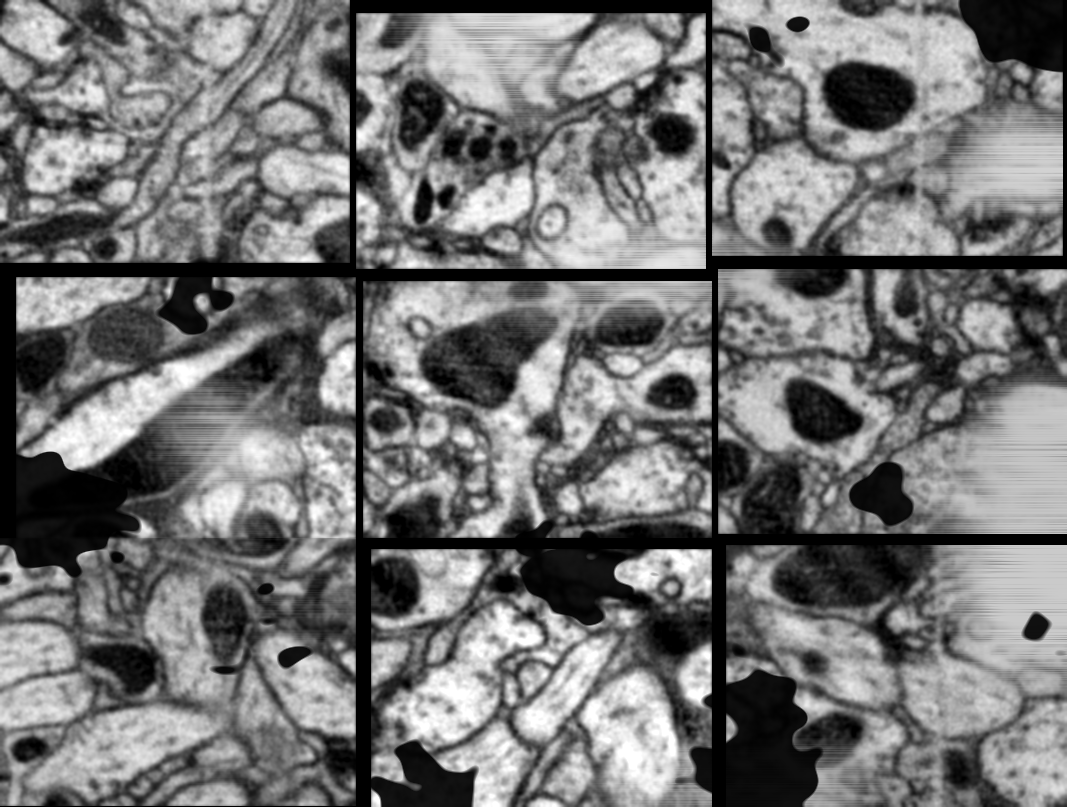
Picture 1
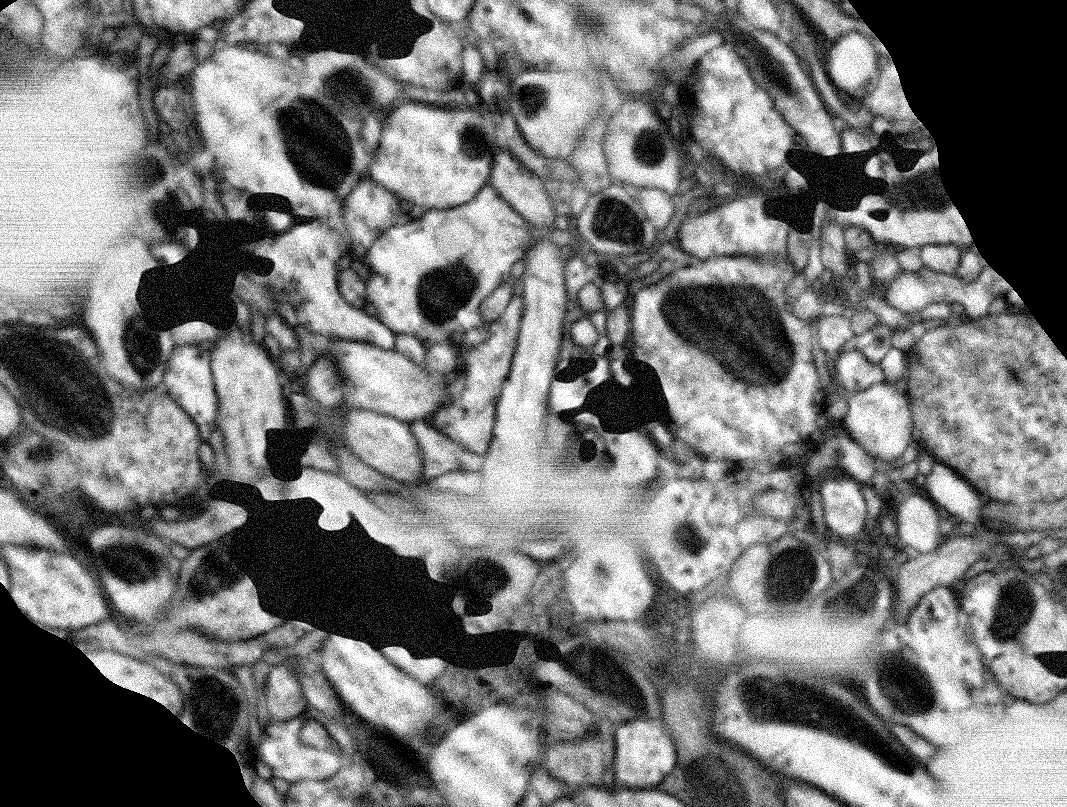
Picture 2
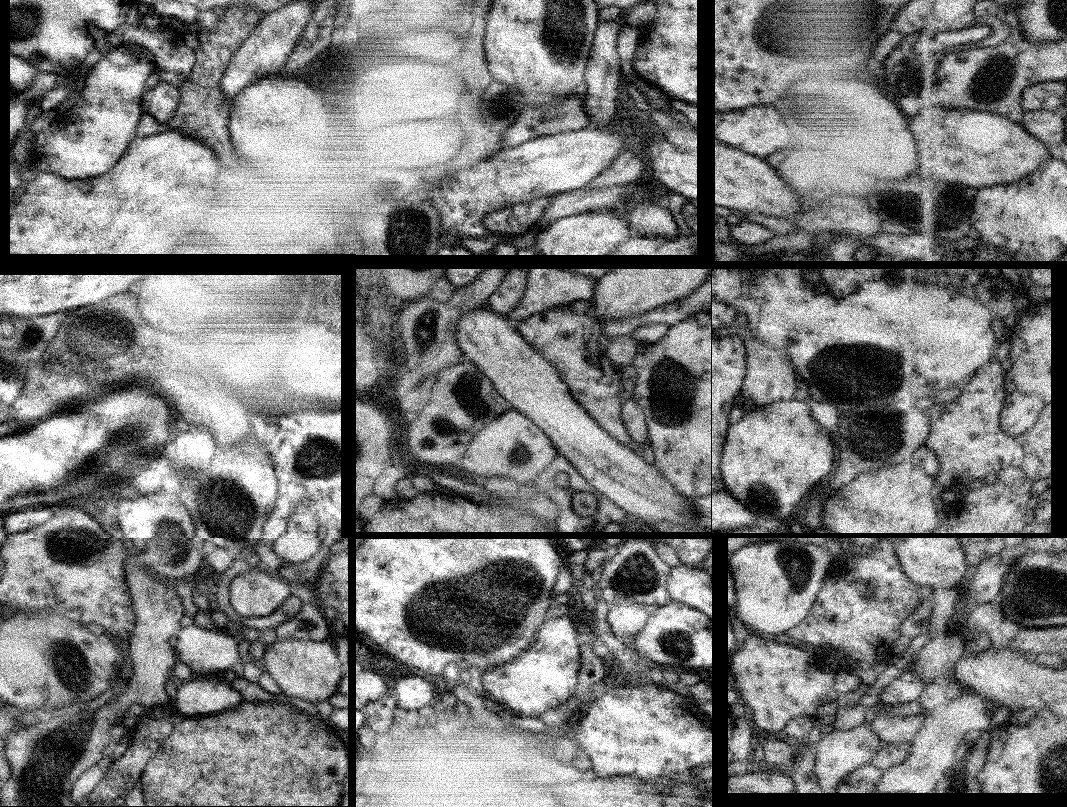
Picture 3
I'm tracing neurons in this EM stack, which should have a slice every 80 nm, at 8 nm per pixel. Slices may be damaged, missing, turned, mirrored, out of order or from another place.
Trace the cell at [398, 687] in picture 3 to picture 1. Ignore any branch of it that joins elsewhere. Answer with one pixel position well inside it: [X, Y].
[432, 428]

